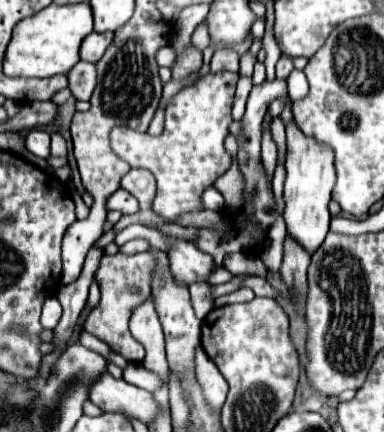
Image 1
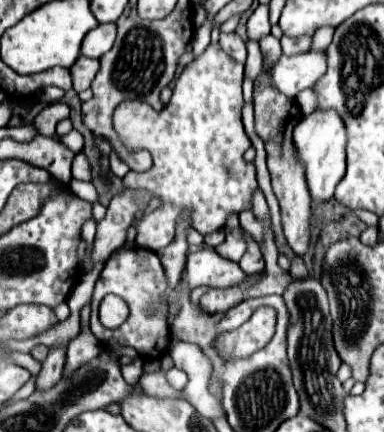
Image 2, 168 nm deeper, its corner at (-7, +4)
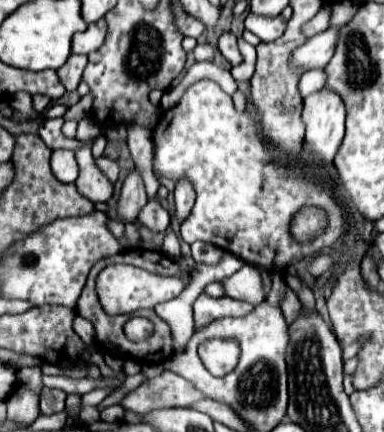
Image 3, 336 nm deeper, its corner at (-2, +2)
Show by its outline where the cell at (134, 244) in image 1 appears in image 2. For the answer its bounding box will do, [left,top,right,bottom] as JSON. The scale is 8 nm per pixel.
[114,45,258,251]

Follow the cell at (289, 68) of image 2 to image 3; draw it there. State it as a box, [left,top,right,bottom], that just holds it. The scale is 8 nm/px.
[291,27,339,69]

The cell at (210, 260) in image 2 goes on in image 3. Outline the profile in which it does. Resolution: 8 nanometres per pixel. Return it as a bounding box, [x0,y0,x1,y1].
[221,265,265,305]

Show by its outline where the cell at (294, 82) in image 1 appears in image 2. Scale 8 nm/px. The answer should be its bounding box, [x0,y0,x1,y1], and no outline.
[296,89,314,115]

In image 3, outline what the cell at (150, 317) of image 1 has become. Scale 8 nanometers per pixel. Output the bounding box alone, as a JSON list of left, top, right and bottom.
[173,179,195,221]

